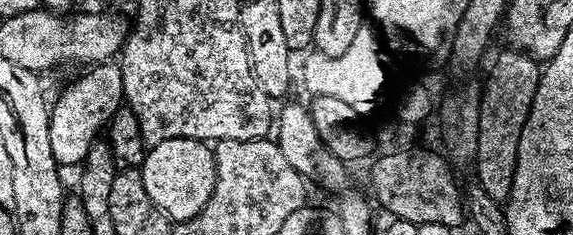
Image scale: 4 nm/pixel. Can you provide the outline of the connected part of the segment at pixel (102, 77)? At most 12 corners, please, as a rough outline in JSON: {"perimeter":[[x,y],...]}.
{"perimeter":[[115,61],[92,64],[53,101],[50,150],[78,166],[125,105]]}

